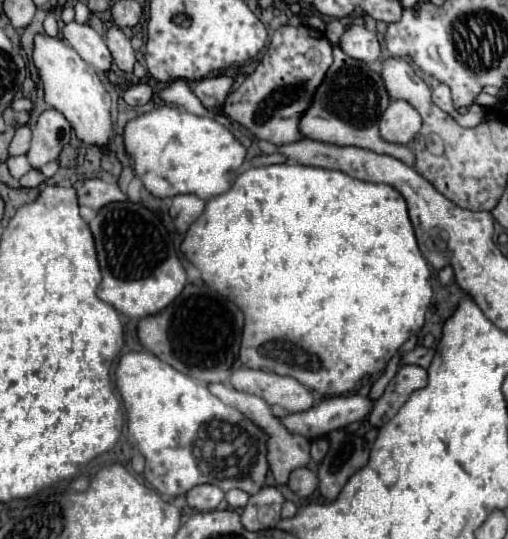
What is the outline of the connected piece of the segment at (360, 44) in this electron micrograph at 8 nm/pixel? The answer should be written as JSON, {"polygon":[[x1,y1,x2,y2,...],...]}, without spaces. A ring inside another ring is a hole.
{"polygon":[[350,26,340,38,340,48,350,56,362,62,376,62,382,56,380,42,374,32,364,26]]}

